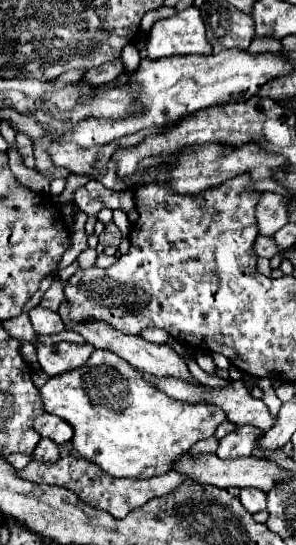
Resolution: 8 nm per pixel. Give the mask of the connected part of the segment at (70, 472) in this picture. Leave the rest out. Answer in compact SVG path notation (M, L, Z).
M66 455L66 457L58 459L56 463L30 461L28 467L18 471L16 475L22 479L30 479L34 483L64 487L64 489L76 493L86 505L90 505L94 509L104 509L117 519L124 518L130 511L134 511L136 507L142 507L146 501L150 501L154 497L168 495L184 481L184 477L176 471L168 471L164 475L150 477L150 479L114 479L114 477L106 475L96 463L90 463L84 457L76 457L76 455Z

